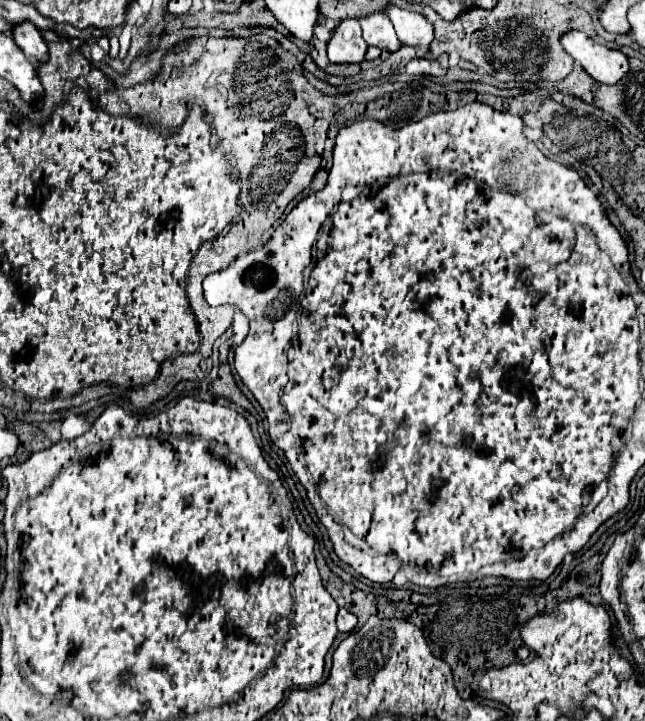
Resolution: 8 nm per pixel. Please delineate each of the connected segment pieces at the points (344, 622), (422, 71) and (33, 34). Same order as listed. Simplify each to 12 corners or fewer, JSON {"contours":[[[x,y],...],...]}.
{"contours":[[[339,609],[337,627],[341,633],[351,633],[357,617],[347,609]],[[447,55],[413,59],[407,75],[445,75]],[[33,23],[11,27],[15,43],[35,61],[47,61],[47,45]]]}

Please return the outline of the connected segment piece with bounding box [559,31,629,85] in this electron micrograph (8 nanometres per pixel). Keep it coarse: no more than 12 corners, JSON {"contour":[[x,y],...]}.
{"contour":[[567,31],[563,49],[599,83],[629,71],[621,51]]}

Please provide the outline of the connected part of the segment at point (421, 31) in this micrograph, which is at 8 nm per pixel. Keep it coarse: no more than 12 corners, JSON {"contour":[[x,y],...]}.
{"contour":[[389,3],[401,43],[427,49],[433,25],[421,13]]}

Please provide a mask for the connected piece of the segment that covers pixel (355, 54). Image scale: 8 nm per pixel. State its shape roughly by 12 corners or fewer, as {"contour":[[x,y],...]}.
{"contour":[[355,19],[333,29],[327,55],[333,63],[361,63],[367,43]]}

